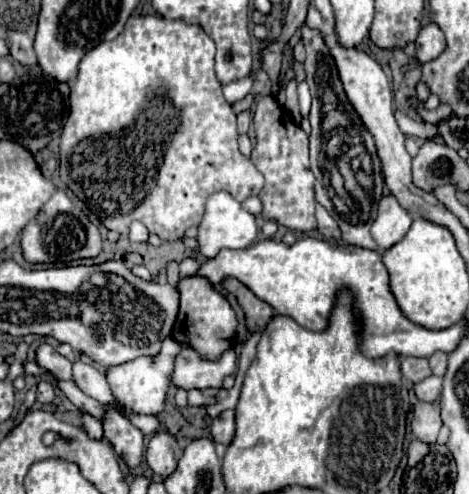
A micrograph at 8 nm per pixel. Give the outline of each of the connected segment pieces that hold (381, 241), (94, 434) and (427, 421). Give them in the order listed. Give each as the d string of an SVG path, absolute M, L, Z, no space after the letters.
M383 196L379 202L379 214L371 226L371 234L381 250L397 244L409 230L411 216L399 206L395 196Z
M83 414L83 428L87 430L87 434L91 436L91 438L101 438L103 436L103 430L101 430L101 424L93 418L93 416L87 416L87 414Z
M417 402L413 410L413 422L411 432L417 440L423 440L427 444L433 444L437 440L441 428L441 416L439 416L439 404L429 402Z

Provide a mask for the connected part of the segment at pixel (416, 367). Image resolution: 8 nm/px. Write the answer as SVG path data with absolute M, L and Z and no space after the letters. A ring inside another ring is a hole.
M403 358L401 372L403 372L403 378L411 380L413 384L431 376L431 368L429 368L427 358Z

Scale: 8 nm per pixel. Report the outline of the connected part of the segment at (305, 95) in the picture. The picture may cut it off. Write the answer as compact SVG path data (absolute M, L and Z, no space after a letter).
M305 80L299 84L299 104L301 104L301 114L307 116L311 108L311 96L309 96L309 86Z

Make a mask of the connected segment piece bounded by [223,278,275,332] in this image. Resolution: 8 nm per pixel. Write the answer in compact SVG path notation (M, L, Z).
M227 278L227 280L223 282L223 286L225 286L231 294L237 296L237 302L239 302L239 306L241 306L243 312L245 312L247 328L249 328L251 332L255 332L255 330L257 330L257 332L265 330L269 318L275 314L273 308L271 308L267 302L259 300L255 294L251 294L251 290L249 290L247 286L243 286L243 284L241 284L239 280L235 280L235 278Z

